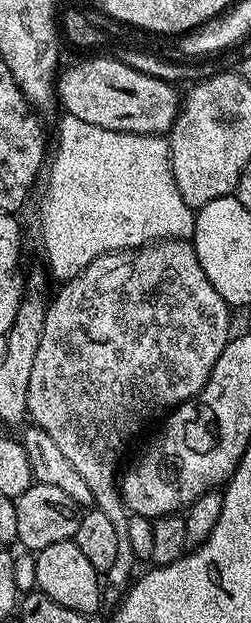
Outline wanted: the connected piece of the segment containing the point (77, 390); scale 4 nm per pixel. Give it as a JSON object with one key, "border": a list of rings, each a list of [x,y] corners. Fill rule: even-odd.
{"border":[[[160,240],[137,250],[109,252],[100,258],[96,258],[80,275],[73,276],[59,288],[62,289],[55,296],[53,293],[46,310],[44,334],[40,334],[40,347],[36,350],[36,362],[32,366],[32,378],[28,382],[26,411],[33,427],[44,430],[46,434],[52,437],[56,446],[60,446],[61,452],[67,456],[68,462],[72,462],[72,466],[76,466],[76,470],[83,476],[84,482],[88,482],[88,490],[92,490],[94,504],[101,512],[108,514],[112,526],[116,526],[120,550],[116,554],[116,562],[109,570],[108,579],[110,579],[112,587],[122,590],[131,583],[132,577],[135,575],[136,561],[132,546],[128,542],[128,522],[131,513],[122,500],[118,455],[125,450],[126,443],[145,424],[152,423],[157,416],[159,418],[165,417],[167,413],[183,404],[185,400],[191,400],[196,394],[200,394],[200,390],[204,390],[204,386],[216,366],[216,358],[220,358],[224,346],[232,339],[232,331],[230,332],[232,309],[230,305],[224,302],[224,298],[220,298],[220,294],[216,294],[216,286],[212,286],[212,282],[208,282],[208,274],[204,274],[200,262],[196,258],[193,243],[186,240]]]}

